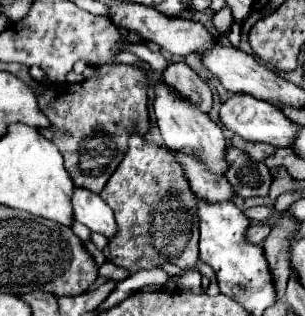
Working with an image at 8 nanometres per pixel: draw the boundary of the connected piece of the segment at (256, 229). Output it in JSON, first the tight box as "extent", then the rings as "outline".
{"extent":[247,222,271,244],"outline":[[[257,222],[257,224],[251,224],[251,228],[247,230],[247,240],[253,242],[253,244],[261,244],[267,234],[271,232],[271,226],[265,224],[265,222]]]}

